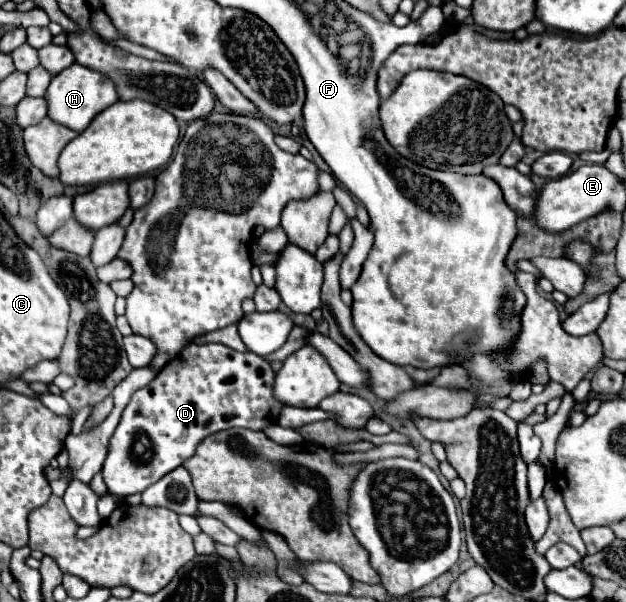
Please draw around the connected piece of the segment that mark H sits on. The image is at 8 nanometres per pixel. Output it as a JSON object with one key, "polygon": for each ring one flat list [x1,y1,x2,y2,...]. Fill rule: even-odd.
{"polygon":[[73,64,53,76,45,92,45,100,47,100,47,116,53,118,53,122,69,126,75,132,83,132,101,110,117,102,117,92,113,82,109,82,109,78,105,78,103,74,89,70,81,64]]}

